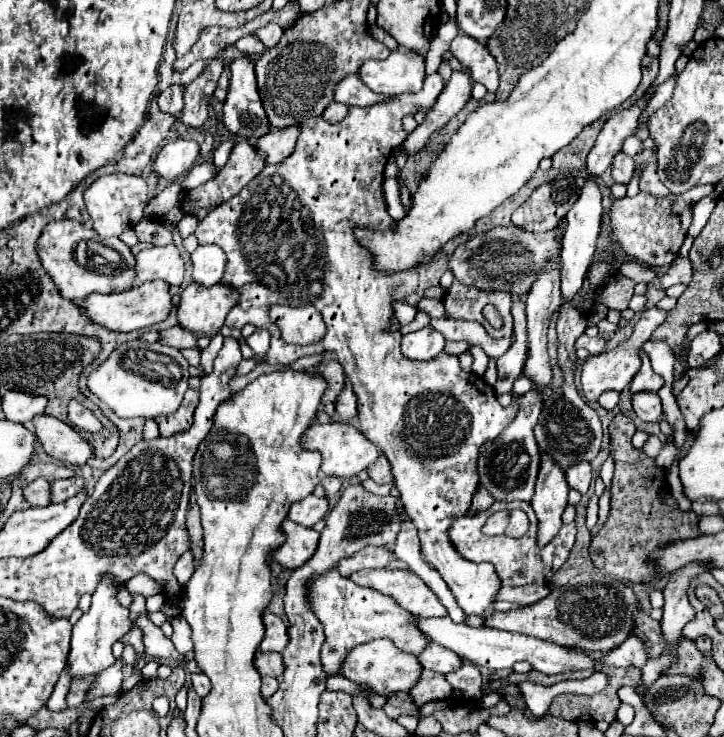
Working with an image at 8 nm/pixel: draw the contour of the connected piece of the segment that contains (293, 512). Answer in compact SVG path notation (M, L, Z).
M314 494L294 502L288 510L288 518L292 522L298 522L302 526L314 526L318 520L322 520L328 514L328 500L316 498Z

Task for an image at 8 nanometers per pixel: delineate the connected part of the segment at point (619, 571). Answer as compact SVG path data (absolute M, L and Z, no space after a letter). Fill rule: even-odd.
M616 414L610 422L610 456L614 458L614 478L610 484L610 516L604 528L592 538L590 558L596 568L606 570L618 578L632 582L650 582L654 572L650 570L646 556L654 548L666 546L680 538L698 536L700 516L694 512L672 510L662 502L660 490L666 486L666 470L654 466L654 458L648 458L642 450L632 446L632 434L628 428L634 426L626 414Z

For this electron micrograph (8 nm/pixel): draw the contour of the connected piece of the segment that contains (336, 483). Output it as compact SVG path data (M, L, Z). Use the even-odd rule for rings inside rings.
M322 476L320 484L322 484L324 490L326 490L326 498L336 496L336 494L340 492L340 488L342 488L342 480L340 480L340 478L332 478L332 476Z

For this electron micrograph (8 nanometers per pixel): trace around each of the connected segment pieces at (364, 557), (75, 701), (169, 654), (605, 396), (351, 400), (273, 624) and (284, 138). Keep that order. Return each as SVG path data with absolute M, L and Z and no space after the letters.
M362 548L360 552L356 552L354 556L348 556L346 560L338 562L338 572L342 576L350 576L356 570L364 570L364 568L386 568L392 560L396 560L396 556L388 550L388 548Z
M88 676L86 680L74 680L74 682L72 682L70 692L68 692L68 698L66 698L66 702L68 702L70 708L76 708L76 706L80 706L80 704L84 702L86 690L90 688L92 682L94 682L94 676Z
M142 614L136 624L144 632L144 646L146 646L146 654L148 656L176 661L184 660L184 656L179 654L177 650L174 650L174 645L170 638L162 634L162 630L148 620L148 614Z
M608 390L608 392L602 392L602 394L600 394L598 404L600 404L604 410L614 410L614 406L618 404L618 398L620 398L620 392Z
M344 386L334 404L336 404L336 414L342 420L354 418L356 416L356 394L354 394L352 386Z
M264 612L264 640L260 642L262 652L282 652L288 644L288 628L286 624L272 612Z
M298 126L270 130L266 136L260 136L260 140L254 142L254 148L262 154L266 164L280 164L286 156L292 154L298 134L300 134Z

